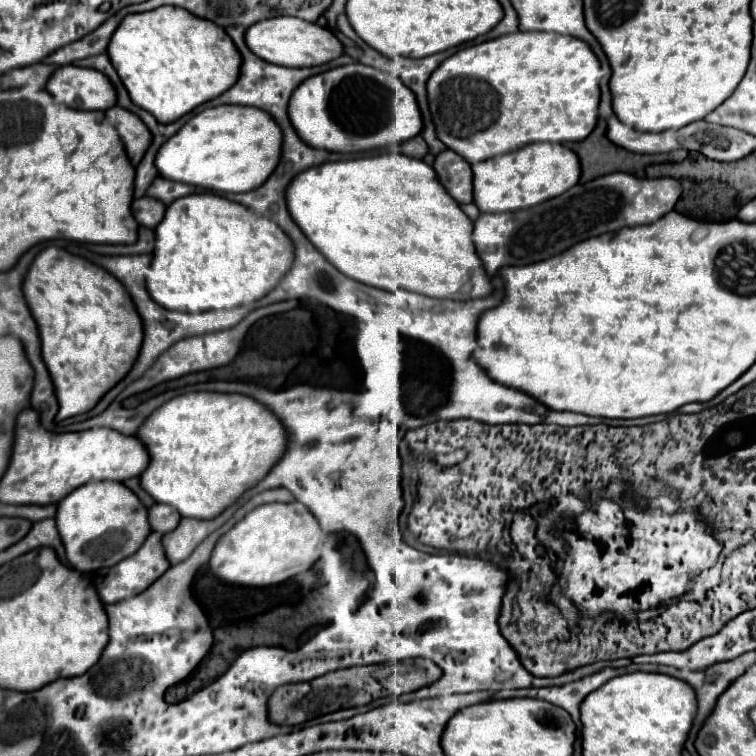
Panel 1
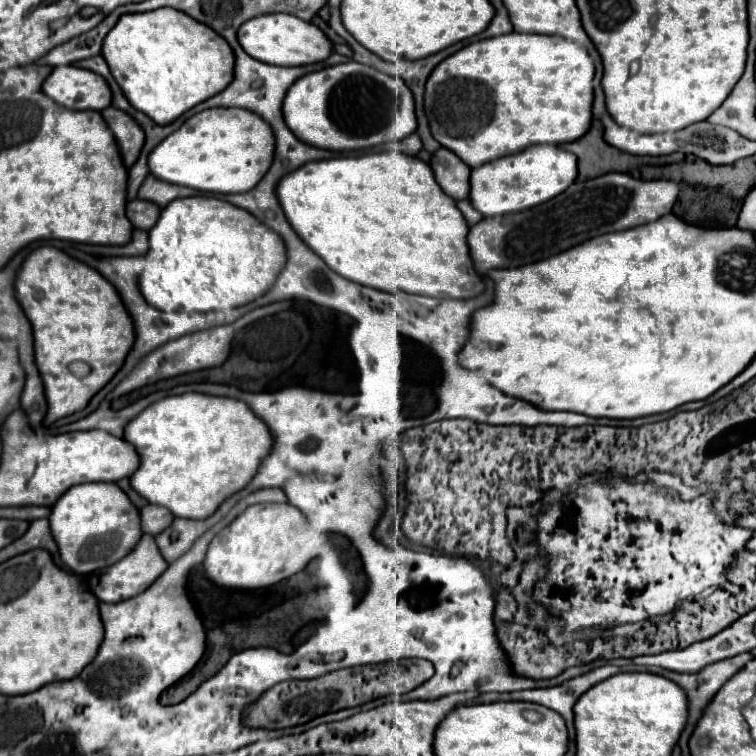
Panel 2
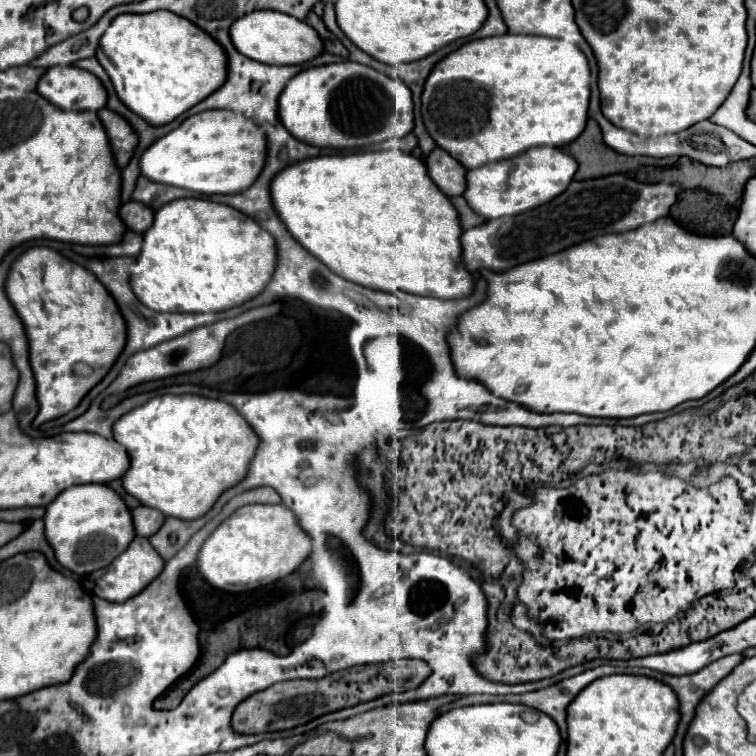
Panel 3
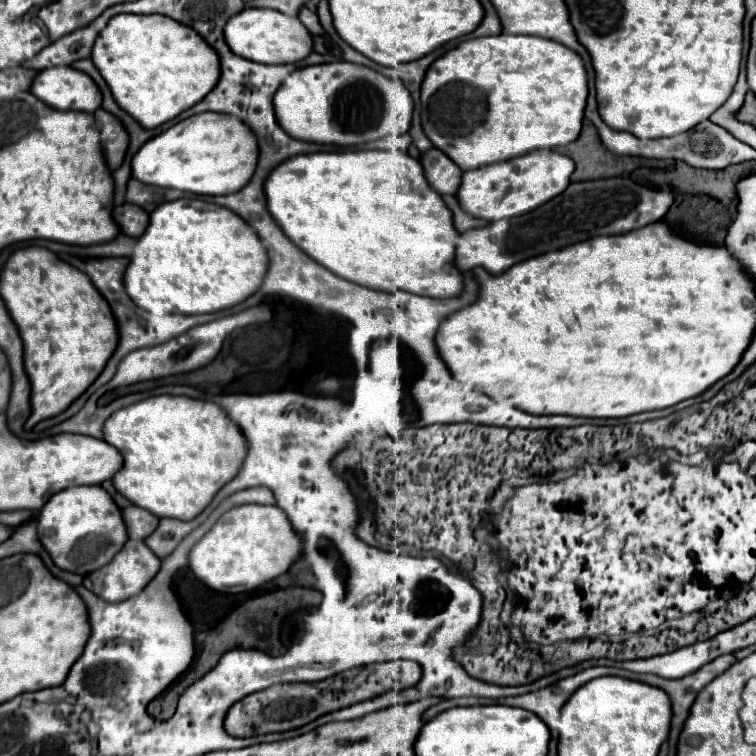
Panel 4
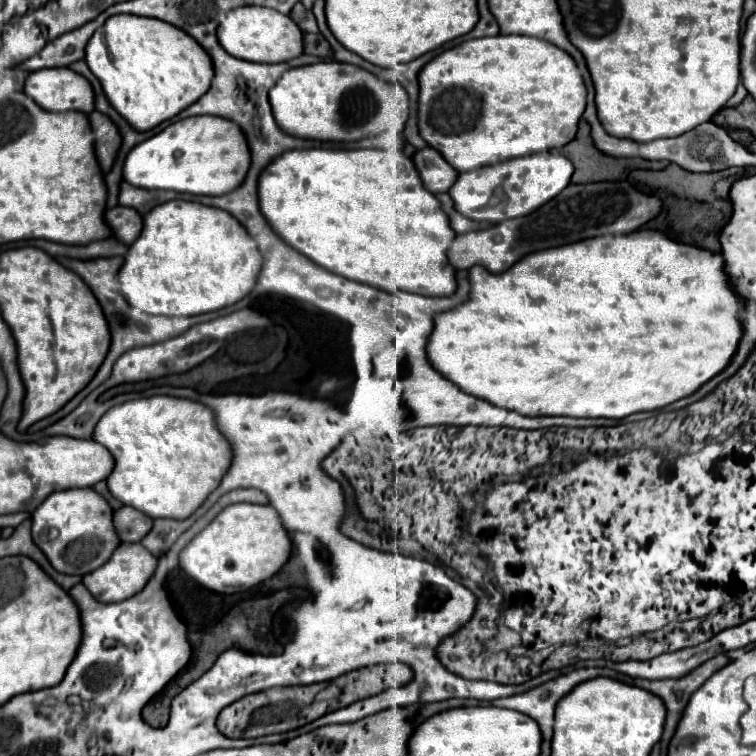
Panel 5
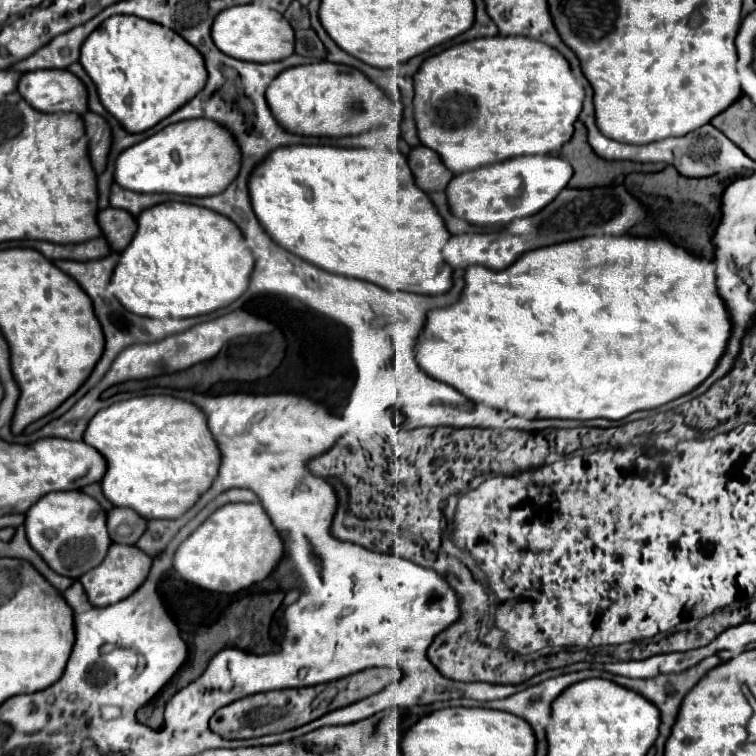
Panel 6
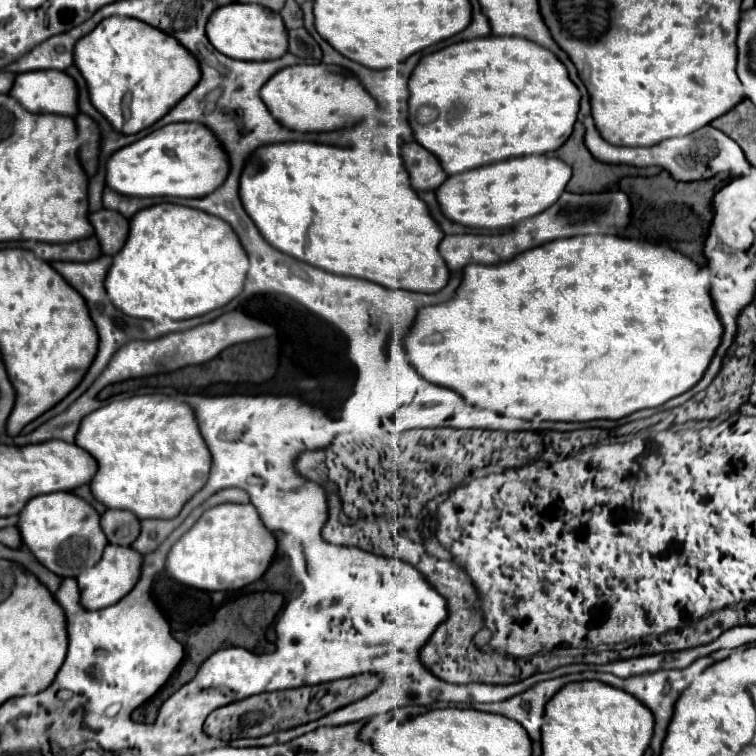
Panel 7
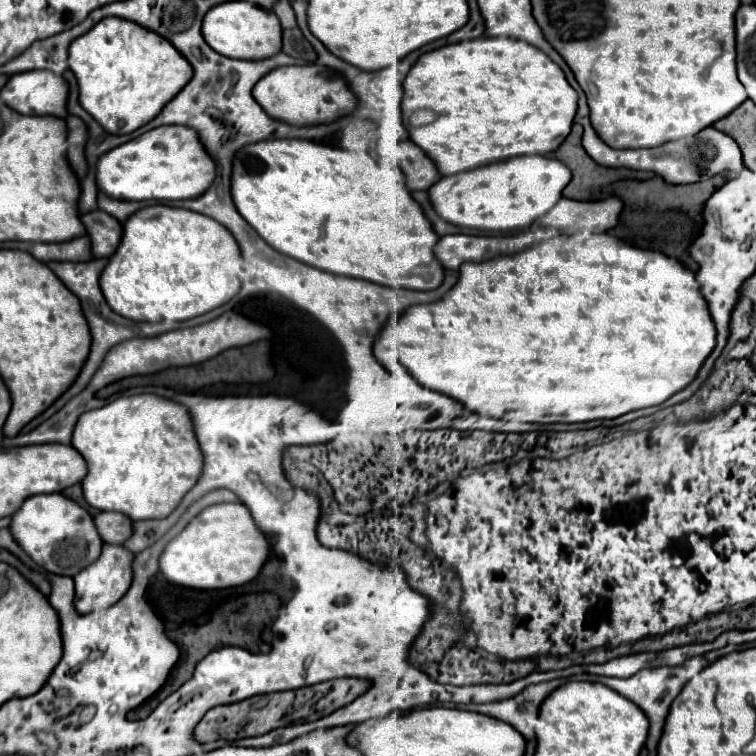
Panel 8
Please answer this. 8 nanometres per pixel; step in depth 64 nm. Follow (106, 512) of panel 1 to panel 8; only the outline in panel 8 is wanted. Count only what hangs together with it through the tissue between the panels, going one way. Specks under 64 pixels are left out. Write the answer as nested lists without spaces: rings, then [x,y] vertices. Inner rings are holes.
[[[36,494],[12,514],[10,532],[18,546],[46,572],[74,576],[100,556],[102,540],[94,528],[92,516],[62,494]]]

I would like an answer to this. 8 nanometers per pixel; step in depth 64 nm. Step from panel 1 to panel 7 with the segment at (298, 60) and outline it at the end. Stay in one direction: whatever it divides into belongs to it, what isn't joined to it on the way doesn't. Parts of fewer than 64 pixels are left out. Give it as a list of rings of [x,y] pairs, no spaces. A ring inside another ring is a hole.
[[[232,2],[216,8],[208,18],[206,36],[218,52],[236,60],[274,60],[286,54],[288,46],[288,34],[280,14],[260,4]]]

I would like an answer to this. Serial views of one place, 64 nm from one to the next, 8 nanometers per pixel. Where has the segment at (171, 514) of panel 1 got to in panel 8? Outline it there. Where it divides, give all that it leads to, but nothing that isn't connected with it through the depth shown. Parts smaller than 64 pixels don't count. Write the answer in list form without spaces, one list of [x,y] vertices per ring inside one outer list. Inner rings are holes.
[[[100,512],[94,516],[94,524],[106,544],[122,544],[132,534],[132,522],[118,512]]]

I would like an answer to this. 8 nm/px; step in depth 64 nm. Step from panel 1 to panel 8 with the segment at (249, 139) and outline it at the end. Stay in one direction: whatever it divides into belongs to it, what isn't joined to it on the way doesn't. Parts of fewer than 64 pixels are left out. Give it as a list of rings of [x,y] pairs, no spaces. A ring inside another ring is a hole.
[[[160,126],[112,148],[96,162],[96,186],[114,200],[188,200],[200,196],[212,184],[212,158],[200,148],[196,132],[184,126]]]

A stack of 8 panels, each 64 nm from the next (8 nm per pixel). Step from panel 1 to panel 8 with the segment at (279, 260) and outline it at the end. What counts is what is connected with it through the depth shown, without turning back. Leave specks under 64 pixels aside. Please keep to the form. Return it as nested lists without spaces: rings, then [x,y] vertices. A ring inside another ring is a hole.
[[[146,206],[124,222],[118,250],[100,274],[108,306],[134,322],[190,320],[226,304],[240,290],[240,248],[216,220],[170,206]]]

